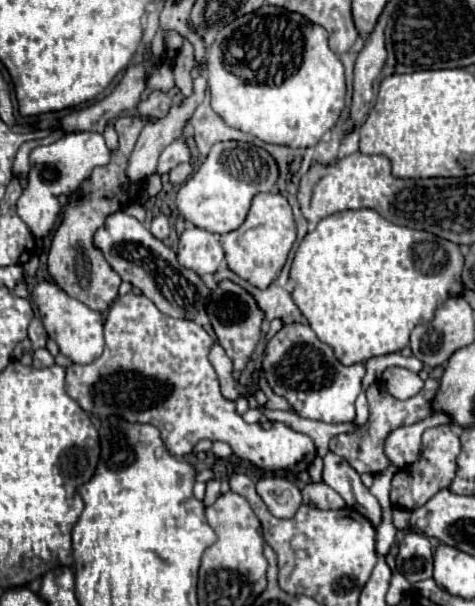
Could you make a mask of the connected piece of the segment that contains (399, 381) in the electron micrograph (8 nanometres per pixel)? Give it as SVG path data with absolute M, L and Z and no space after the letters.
M387 368L383 372L383 384L387 392L397 400L407 400L423 388L423 380L407 368Z

